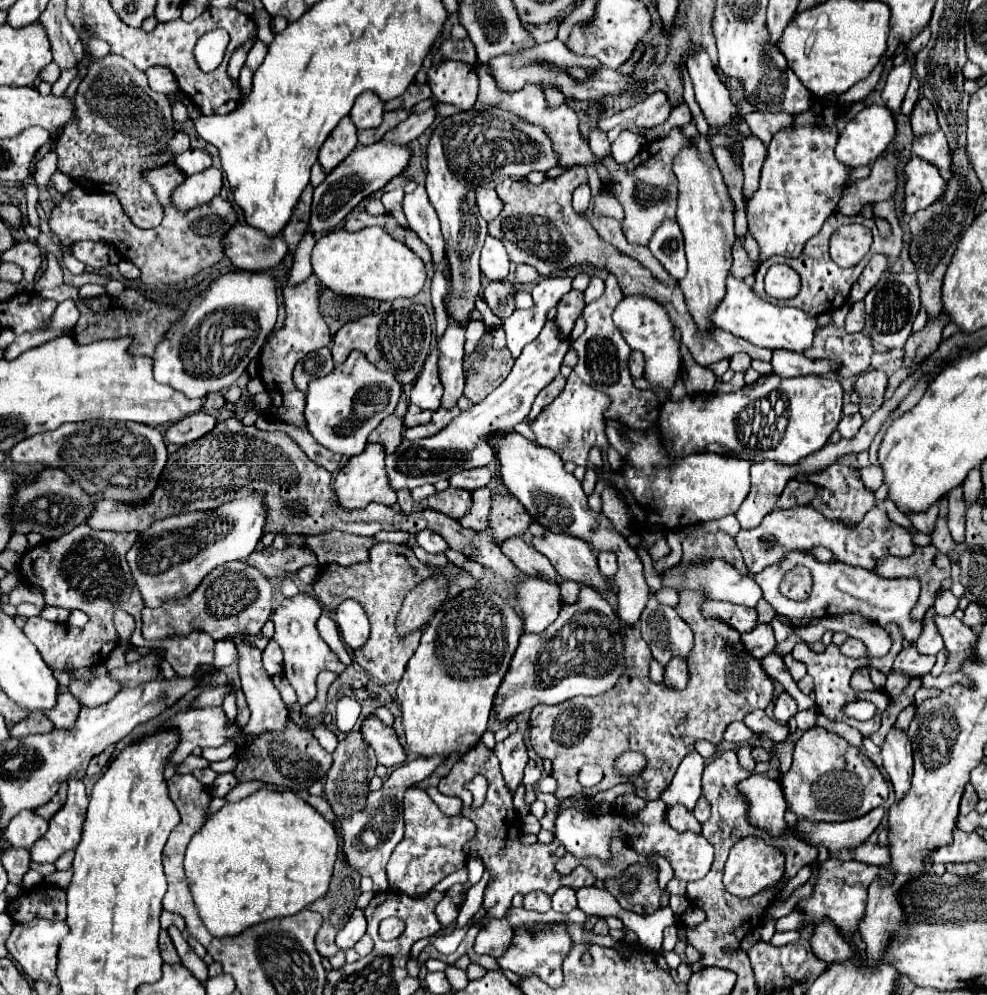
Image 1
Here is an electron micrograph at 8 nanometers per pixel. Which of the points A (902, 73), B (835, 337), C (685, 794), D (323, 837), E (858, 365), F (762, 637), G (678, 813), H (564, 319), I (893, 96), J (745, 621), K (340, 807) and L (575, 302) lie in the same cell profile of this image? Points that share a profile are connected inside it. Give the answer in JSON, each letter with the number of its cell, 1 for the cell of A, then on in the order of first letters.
{"A":1,"B":2,"C":3,"D":4,"E":2,"F":5,"G":6,"H":7,"I":1,"J":8,"K":9,"L":7}

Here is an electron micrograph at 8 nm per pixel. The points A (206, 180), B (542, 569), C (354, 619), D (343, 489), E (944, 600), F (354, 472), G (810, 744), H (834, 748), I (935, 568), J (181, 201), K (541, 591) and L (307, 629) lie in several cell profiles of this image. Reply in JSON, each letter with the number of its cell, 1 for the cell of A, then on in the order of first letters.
{"A":1,"B":2,"C":3,"D":4,"E":5,"F":4,"G":6,"H":6,"I":7,"J":1,"K":8,"L":9}

